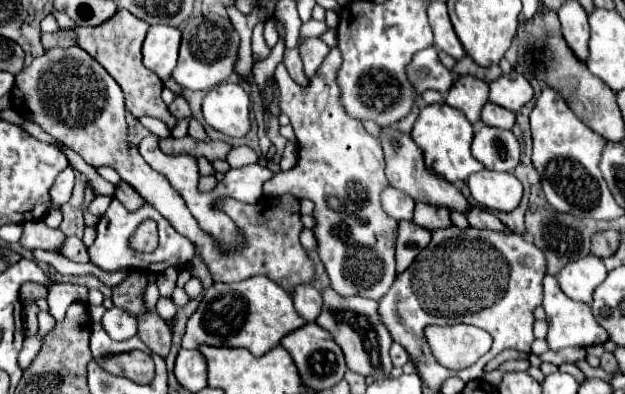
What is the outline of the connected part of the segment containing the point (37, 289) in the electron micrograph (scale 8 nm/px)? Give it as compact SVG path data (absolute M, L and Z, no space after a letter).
M26 282L24 286L20 288L20 300L26 305L30 303L30 300L38 300L38 298L47 298L48 288L42 286L42 284L34 284L34 282Z

